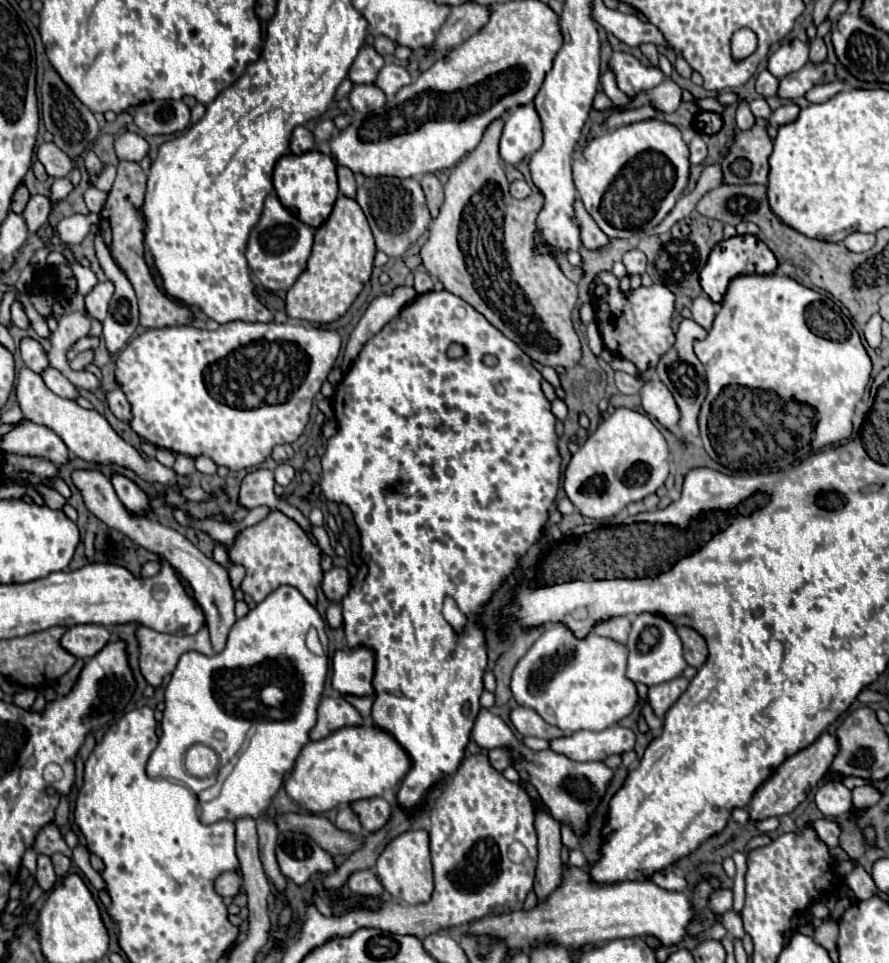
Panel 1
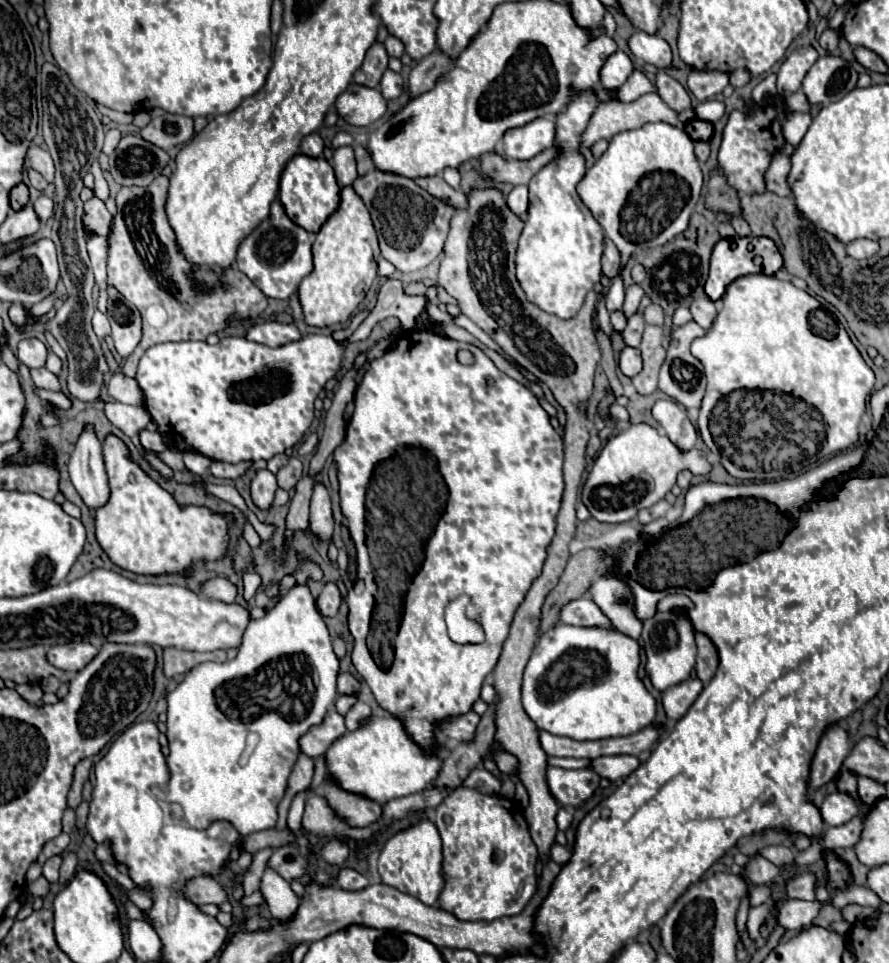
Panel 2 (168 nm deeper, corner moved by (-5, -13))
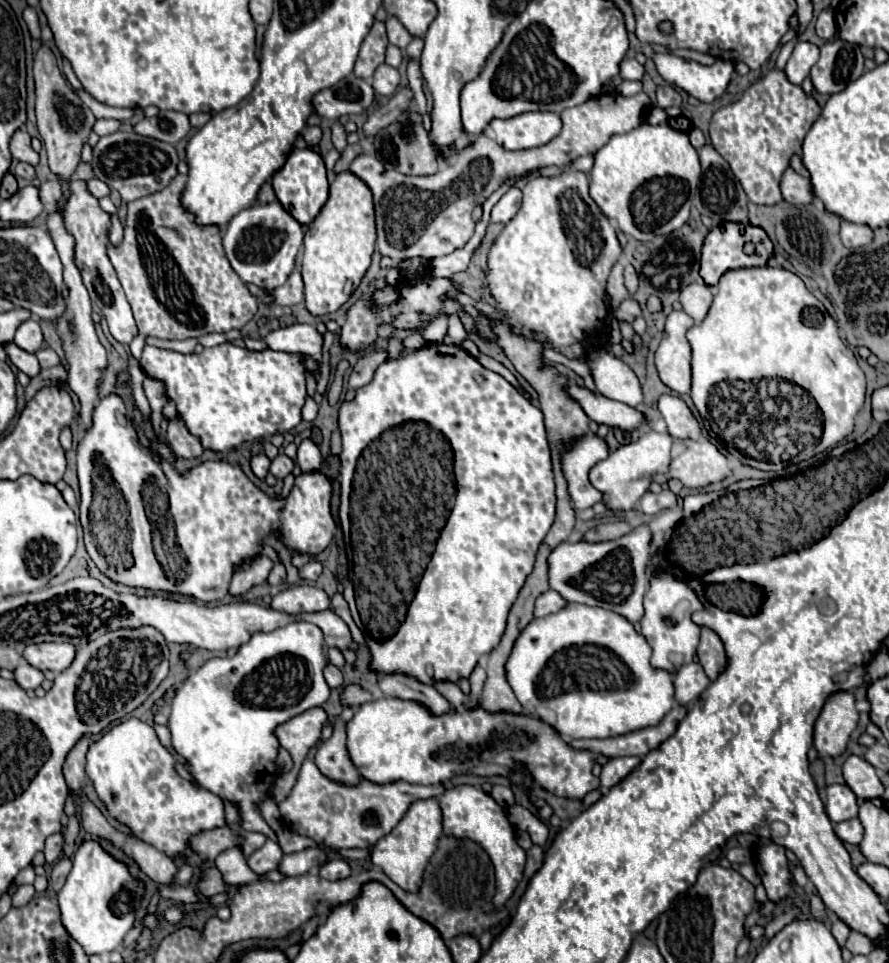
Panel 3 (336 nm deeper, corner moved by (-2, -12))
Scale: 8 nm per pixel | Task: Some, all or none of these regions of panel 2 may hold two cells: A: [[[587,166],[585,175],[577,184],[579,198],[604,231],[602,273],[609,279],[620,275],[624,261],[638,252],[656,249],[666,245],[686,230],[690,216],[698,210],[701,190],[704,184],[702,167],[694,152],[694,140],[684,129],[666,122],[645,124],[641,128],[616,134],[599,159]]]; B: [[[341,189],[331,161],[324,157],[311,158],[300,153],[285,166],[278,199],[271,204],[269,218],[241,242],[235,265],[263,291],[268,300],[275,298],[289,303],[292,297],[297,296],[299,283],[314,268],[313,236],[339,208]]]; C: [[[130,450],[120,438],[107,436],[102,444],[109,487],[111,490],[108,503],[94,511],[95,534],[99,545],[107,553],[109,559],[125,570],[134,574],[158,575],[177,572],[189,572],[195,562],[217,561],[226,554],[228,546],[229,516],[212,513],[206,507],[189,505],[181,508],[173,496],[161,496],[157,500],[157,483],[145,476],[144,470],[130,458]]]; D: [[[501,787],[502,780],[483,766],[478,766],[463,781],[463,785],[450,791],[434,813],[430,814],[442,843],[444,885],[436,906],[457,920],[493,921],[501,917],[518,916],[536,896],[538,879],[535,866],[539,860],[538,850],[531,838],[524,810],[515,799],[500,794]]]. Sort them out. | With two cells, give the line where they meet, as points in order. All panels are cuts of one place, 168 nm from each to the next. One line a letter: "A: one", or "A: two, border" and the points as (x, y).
A: two, border (604, 235), (614, 244), (624, 260)
B: two, border (279, 198), (286, 215), (294, 223), (300, 225), (313, 235)
C: one
D: two, border (462, 786), (474, 787), (485, 793), (499, 793)

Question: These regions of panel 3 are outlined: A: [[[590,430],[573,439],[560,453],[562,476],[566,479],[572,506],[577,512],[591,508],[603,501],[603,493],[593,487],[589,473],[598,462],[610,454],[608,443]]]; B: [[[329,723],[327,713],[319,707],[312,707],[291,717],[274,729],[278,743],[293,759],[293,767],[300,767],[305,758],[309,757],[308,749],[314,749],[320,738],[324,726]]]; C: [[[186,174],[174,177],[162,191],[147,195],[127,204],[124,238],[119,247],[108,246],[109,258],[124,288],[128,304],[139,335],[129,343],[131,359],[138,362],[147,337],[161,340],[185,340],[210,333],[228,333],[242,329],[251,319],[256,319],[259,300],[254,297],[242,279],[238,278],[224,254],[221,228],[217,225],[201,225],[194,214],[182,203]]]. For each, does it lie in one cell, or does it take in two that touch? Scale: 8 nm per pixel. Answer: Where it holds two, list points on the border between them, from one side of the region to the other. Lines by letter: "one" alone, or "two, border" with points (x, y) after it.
A: one
B: one
C: one

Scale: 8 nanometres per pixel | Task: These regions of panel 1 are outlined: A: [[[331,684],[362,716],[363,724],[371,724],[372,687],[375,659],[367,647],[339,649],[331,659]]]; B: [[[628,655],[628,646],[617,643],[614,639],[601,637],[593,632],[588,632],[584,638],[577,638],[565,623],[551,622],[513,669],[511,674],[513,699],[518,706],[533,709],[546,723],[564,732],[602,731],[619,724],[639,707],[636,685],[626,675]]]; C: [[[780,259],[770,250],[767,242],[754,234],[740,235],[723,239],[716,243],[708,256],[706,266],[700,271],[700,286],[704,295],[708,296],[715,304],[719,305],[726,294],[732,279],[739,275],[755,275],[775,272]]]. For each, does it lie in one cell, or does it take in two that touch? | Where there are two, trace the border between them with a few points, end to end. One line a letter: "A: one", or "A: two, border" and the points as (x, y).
A: two, border (343, 696), (345, 694), (355, 694), (358, 696), (367, 694), (372, 698)
B: one
C: one

